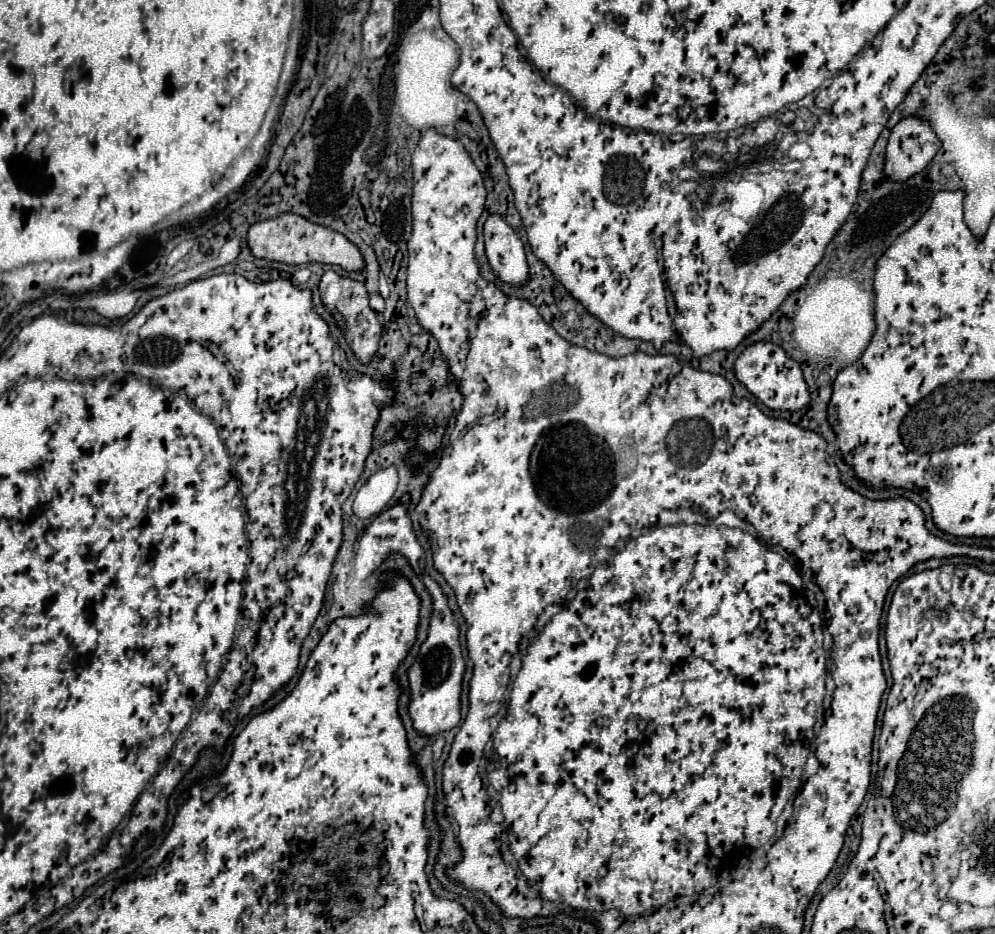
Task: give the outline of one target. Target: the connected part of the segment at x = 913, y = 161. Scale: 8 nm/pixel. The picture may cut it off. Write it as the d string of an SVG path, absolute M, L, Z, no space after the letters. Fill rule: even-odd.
M910 115L900 119L888 139L886 145L886 159L884 159L884 175L896 183L904 183L908 181L912 175L920 173L938 153L938 149L942 147L942 141L938 139L938 135L932 131L932 125L918 117L918 115Z

